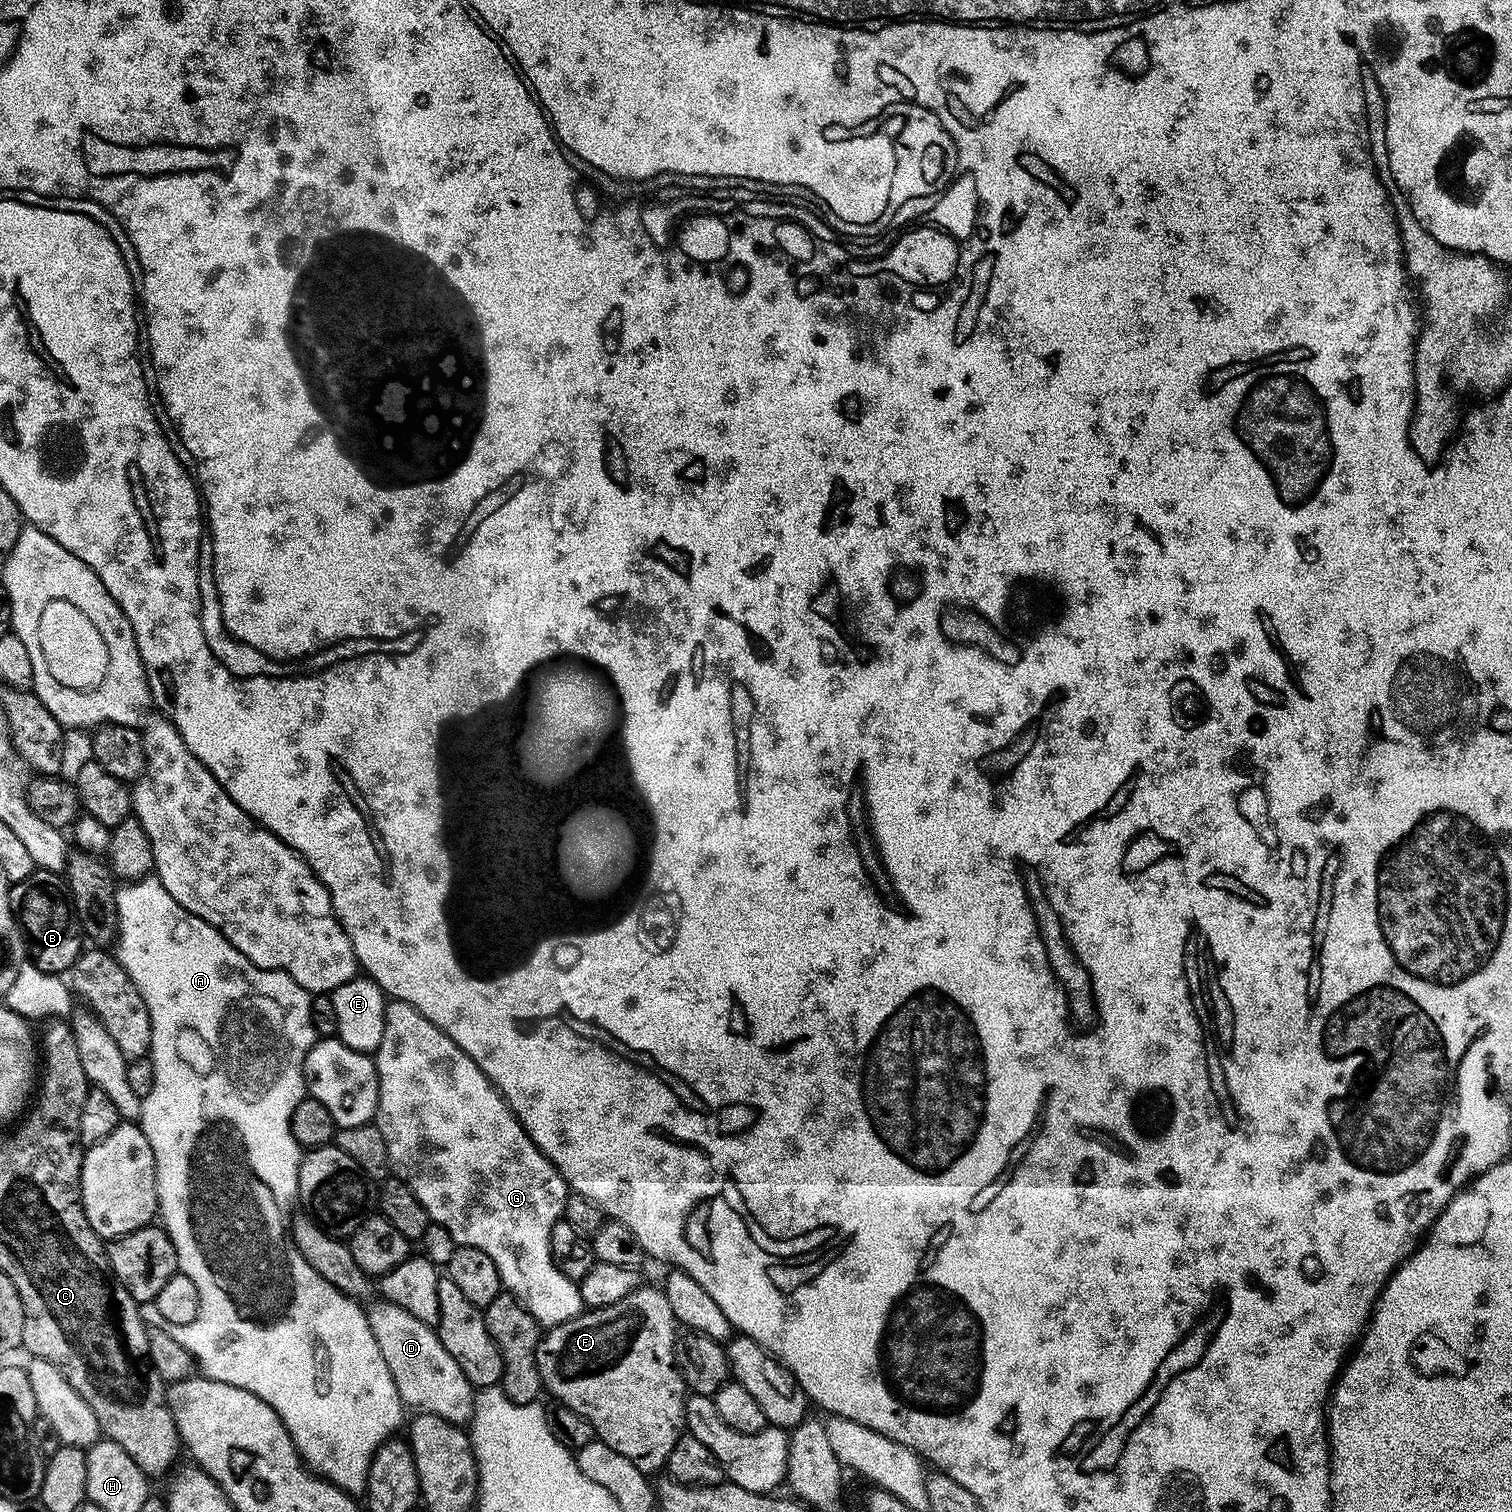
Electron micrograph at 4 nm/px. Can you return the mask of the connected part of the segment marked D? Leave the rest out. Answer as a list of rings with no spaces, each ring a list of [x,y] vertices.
[[[379,1302],[368,1312],[368,1325],[374,1334],[374,1342],[378,1342],[378,1350],[382,1358],[386,1358],[386,1366],[390,1370],[390,1378],[394,1378],[396,1394],[401,1405],[409,1404],[417,1413],[429,1412],[440,1418],[446,1418],[451,1424],[467,1425],[474,1416],[474,1389],[462,1374],[462,1366],[450,1358],[446,1346],[442,1346],[440,1335],[433,1325],[414,1318],[414,1314],[406,1314],[402,1306],[394,1306],[387,1302]]]

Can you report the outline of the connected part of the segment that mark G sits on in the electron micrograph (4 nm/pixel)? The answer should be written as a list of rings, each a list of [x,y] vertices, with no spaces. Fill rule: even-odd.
[[[399,1002],[388,1004],[384,1037],[380,1043],[380,1049],[374,1054],[374,1059],[376,1061],[376,1073],[380,1075],[378,1116],[379,1119],[384,1119],[379,1127],[382,1130],[382,1138],[386,1138],[388,1159],[395,1175],[399,1179],[405,1180],[408,1183],[409,1190],[418,1198],[418,1202],[422,1202],[429,1221],[433,1224],[446,1226],[446,1230],[450,1230],[450,1234],[456,1240],[457,1245],[477,1248],[482,1250],[482,1254],[489,1256],[494,1262],[494,1266],[498,1266],[501,1285],[527,1308],[529,1314],[536,1319],[537,1324],[551,1326],[561,1324],[577,1316],[584,1308],[577,1281],[566,1278],[566,1274],[562,1274],[562,1270],[558,1270],[558,1266],[554,1266],[550,1254],[550,1230],[554,1230],[554,1226],[564,1215],[566,1198],[570,1195],[570,1189],[565,1180],[561,1178],[560,1171],[540,1153],[538,1146],[534,1146],[534,1142],[528,1137],[523,1126],[520,1125],[520,1119],[517,1118],[512,1108],[506,1103],[498,1103],[501,1095],[500,1091],[496,1089],[496,1085],[441,1028],[431,1024],[417,1008],[411,1008],[409,1004]],[[392,1052],[396,1052],[396,1072],[392,1069]]]

